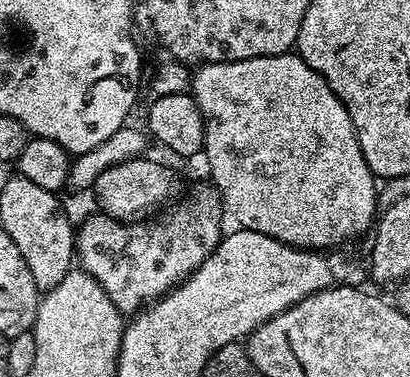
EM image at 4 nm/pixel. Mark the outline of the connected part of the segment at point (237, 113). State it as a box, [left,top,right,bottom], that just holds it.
[189,51,377,250]

